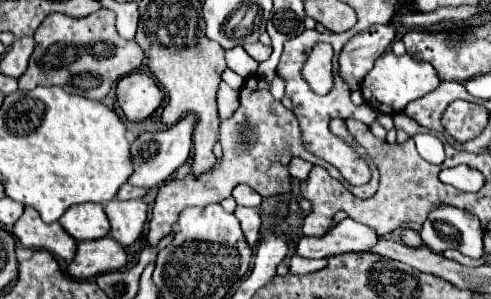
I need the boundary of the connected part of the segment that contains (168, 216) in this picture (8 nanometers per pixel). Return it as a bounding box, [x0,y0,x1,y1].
[148,77,344,245]

